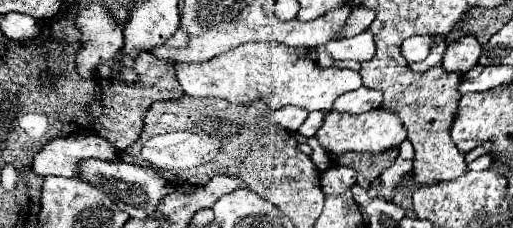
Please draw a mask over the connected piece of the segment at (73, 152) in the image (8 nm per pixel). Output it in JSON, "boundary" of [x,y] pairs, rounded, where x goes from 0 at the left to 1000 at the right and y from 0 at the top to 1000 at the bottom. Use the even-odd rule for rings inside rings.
{"boundary":[[[152,583],[136,601],[117,601],[94,627],[62,715],[62,741],[78,776],[96,768],[144,776],[148,697],[207,697],[230,706],[230,662],[191,592],[179,583]]]}

